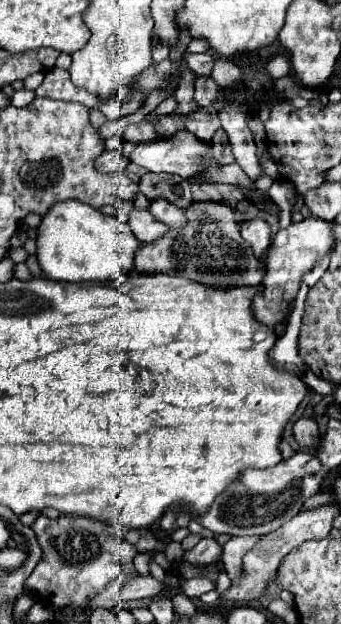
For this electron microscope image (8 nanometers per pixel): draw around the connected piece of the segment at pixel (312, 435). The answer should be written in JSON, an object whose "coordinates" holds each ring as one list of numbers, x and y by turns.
{"coordinates":[[298,418,292,426,294,438,304,448,318,448,318,424,312,418]]}

